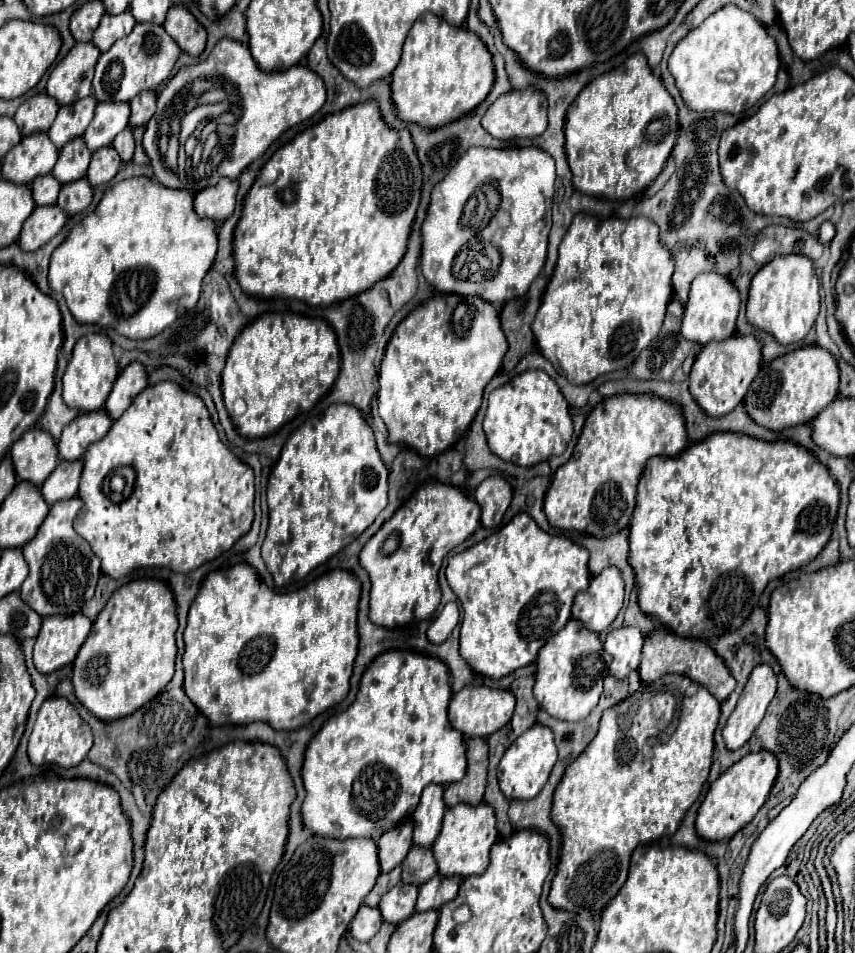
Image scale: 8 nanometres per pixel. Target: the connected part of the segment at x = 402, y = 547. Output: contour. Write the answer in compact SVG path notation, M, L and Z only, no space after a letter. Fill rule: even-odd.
M438 480L418 486L360 552L360 564L372 582L370 622L394 628L430 618L440 606L442 594L438 586L438 570L442 560L478 528L480 512L476 500L456 486Z

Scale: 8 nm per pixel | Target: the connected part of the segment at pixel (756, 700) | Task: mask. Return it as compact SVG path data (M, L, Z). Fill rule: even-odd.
M768 664L756 666L738 698L736 710L732 712L722 730L728 750L742 748L748 742L756 726L762 722L764 712L774 694L776 694L776 674Z

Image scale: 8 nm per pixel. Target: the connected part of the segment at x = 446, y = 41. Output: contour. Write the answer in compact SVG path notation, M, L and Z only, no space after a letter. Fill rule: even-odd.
M424 14L410 30L402 60L392 72L392 100L398 116L424 128L440 128L472 112L494 86L492 54L480 38L450 26L434 14Z

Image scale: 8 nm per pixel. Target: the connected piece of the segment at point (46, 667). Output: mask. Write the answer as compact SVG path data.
M82 612L64 618L44 618L34 644L34 666L38 672L50 674L74 662L90 628L92 620Z

